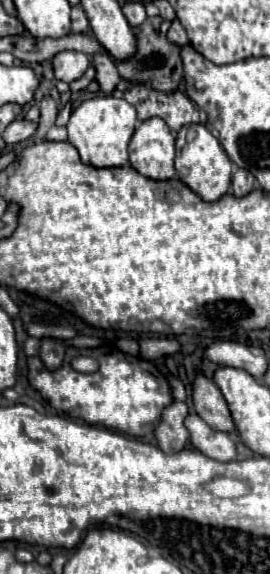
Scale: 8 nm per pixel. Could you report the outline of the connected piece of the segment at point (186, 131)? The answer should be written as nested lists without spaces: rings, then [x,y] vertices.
[[[185,125],[177,135],[177,157],[175,157],[175,169],[177,177],[203,201],[213,203],[219,201],[223,195],[229,193],[231,187],[231,161],[219,141],[213,137],[213,133],[205,125]]]

